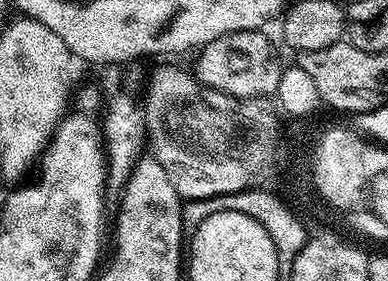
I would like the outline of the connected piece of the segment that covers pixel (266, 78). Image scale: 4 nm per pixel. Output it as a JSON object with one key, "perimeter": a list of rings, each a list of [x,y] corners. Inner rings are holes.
{"perimeter":[[[247,28],[241,32],[230,32],[225,36],[220,36],[212,40],[209,44],[199,49],[194,67],[194,75],[197,80],[207,84],[209,88],[217,88],[220,92],[230,93],[232,96],[245,97],[248,95],[263,96],[275,93],[278,82],[280,81],[281,69],[276,68],[272,61],[272,44],[268,41],[267,31],[253,30]]]}

